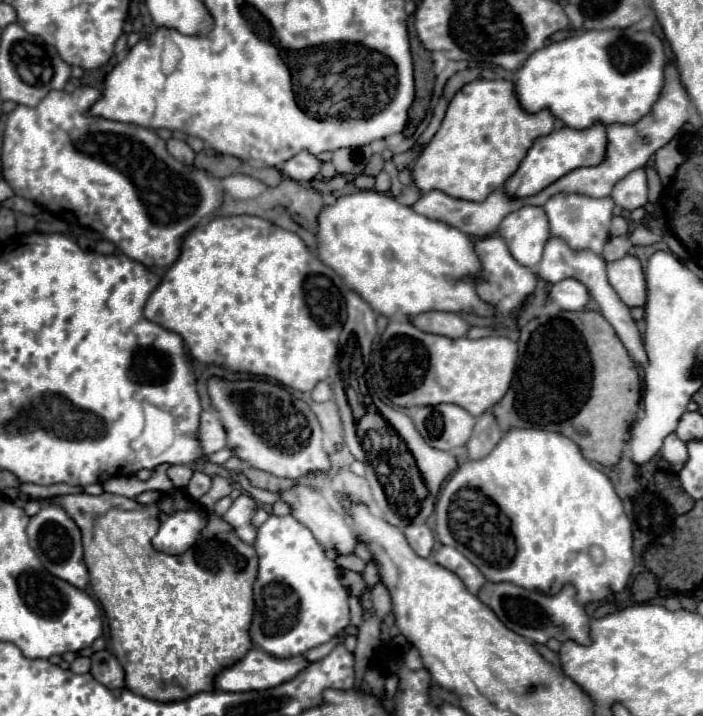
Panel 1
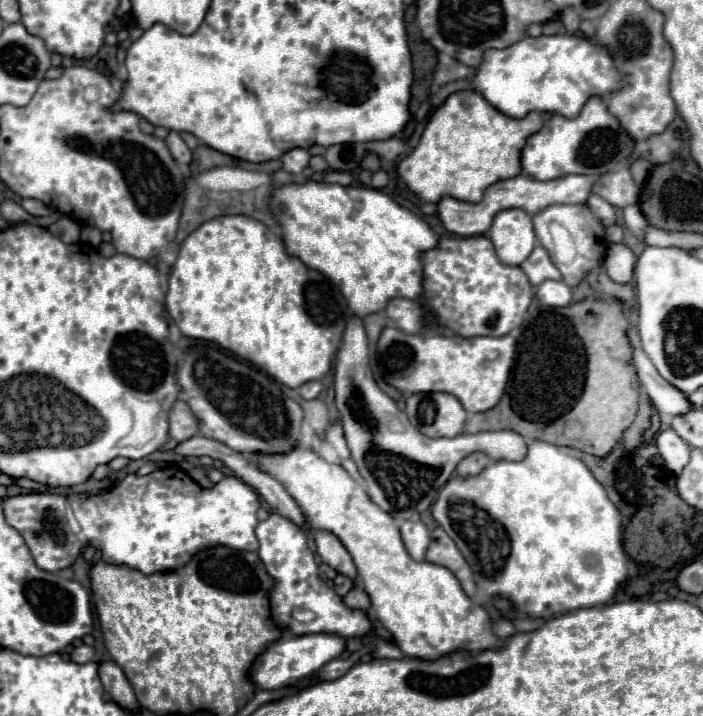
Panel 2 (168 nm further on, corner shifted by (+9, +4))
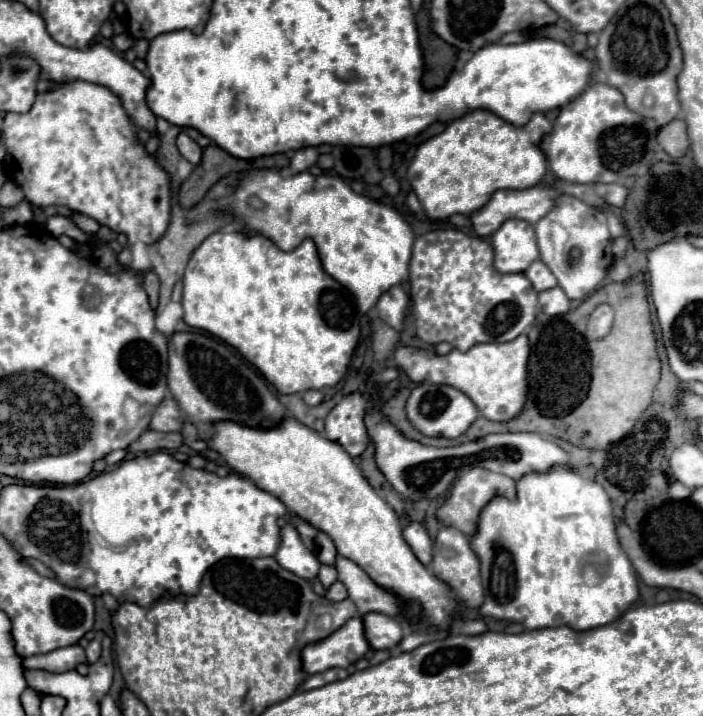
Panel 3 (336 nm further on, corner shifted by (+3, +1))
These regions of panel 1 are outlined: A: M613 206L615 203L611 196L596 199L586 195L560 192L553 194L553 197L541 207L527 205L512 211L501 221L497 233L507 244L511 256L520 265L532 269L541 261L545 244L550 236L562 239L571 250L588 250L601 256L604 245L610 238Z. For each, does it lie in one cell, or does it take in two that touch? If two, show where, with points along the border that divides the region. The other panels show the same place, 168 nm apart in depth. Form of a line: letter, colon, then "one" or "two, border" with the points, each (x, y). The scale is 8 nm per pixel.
A: two, border (542, 205), (547, 220), (551, 235)

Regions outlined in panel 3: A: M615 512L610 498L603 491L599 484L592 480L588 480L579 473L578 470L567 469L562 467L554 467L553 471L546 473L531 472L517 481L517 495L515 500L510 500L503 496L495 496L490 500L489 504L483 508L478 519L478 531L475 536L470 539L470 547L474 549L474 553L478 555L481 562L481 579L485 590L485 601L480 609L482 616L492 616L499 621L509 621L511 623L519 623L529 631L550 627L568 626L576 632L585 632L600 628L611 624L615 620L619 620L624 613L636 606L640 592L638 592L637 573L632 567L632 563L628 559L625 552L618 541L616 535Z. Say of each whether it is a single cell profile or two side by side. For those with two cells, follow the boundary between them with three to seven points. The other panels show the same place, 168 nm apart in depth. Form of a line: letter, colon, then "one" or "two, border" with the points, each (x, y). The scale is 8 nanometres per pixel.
A: one

